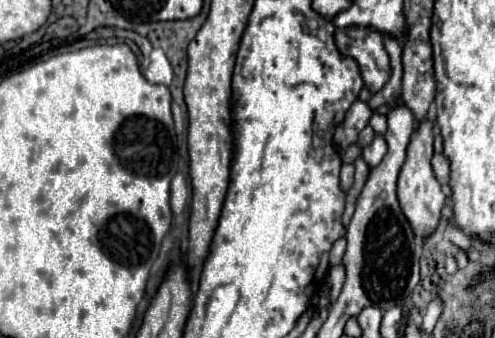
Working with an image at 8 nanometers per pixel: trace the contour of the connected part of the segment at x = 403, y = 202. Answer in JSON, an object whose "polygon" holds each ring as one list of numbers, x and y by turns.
{"polygon":[[428,121,428,123,424,123,424,127,416,127,412,141,408,145,406,161,404,161,400,175,398,175,400,207,402,207,410,227,414,229,414,235,420,239,428,239,436,231,438,221,442,217,442,207,446,203,446,197,440,189,440,183,436,181,436,175,432,171,430,159,432,159,432,123]]}

